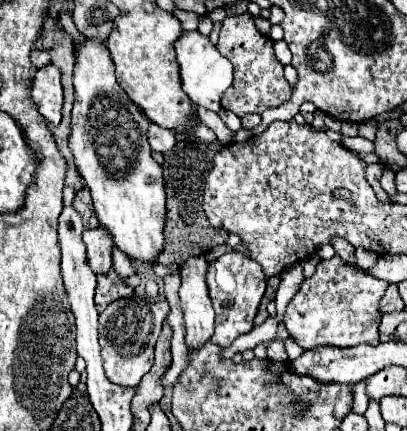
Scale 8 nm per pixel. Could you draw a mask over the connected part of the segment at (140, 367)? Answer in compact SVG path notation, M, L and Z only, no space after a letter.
M134 295L110 303L100 313L100 347L108 381L122 387L136 387L140 383L154 363L154 345L162 329L162 317L166 319L168 311L170 307L166 301L162 303Z

